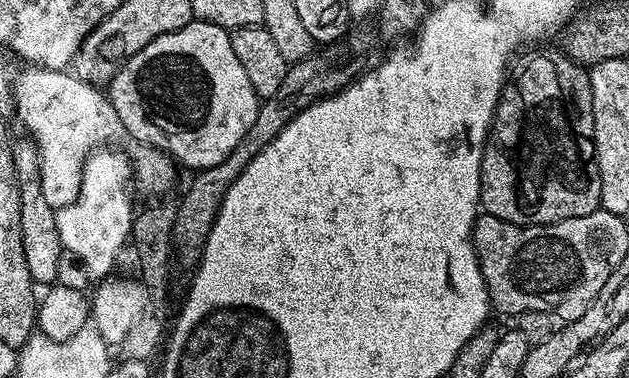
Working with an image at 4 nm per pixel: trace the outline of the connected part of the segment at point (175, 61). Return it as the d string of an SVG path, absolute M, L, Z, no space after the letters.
M193 20L180 30L174 30L168 34L162 34L154 38L145 48L141 48L141 52L134 54L123 65L122 69L115 74L115 77L111 79L109 83L109 97L119 117L119 125L126 133L128 130L139 141L139 144L153 150L163 151L164 154L174 159L180 167L188 166L191 172L208 170L224 162L233 152L233 148L237 148L237 144L247 135L249 128L253 124L253 120L261 117L261 110L259 110L261 99L255 93L253 84L249 84L249 76L245 76L245 68L241 68L241 60L237 60L236 54L233 53L230 33L217 24L209 24L208 22L200 22L198 20Z

